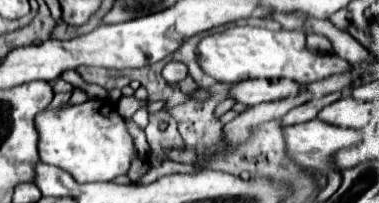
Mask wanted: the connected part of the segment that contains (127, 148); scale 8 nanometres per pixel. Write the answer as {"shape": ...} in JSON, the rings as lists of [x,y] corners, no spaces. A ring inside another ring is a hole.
{"shape":[[[86,100],[78,106],[44,110],[36,120],[40,132],[40,160],[44,164],[70,172],[80,184],[108,182],[128,172],[134,156],[134,142],[110,100]]]}

